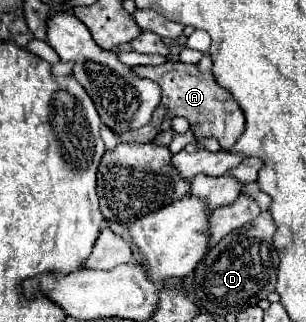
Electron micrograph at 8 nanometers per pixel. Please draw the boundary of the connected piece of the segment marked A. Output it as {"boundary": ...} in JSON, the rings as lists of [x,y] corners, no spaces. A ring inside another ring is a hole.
{"boundary":[[[165,62],[161,66],[135,66],[133,72],[139,78],[153,80],[161,86],[163,98],[159,106],[153,112],[153,118],[147,126],[141,126],[139,130],[125,130],[119,132],[119,142],[151,142],[151,138],[157,136],[159,124],[167,116],[183,116],[189,120],[191,130],[195,136],[213,136],[219,140],[223,150],[231,150],[231,146],[237,142],[237,138],[245,130],[245,116],[237,100],[231,96],[229,90],[215,84],[211,74],[199,74],[195,64],[183,64],[183,62]]]}

